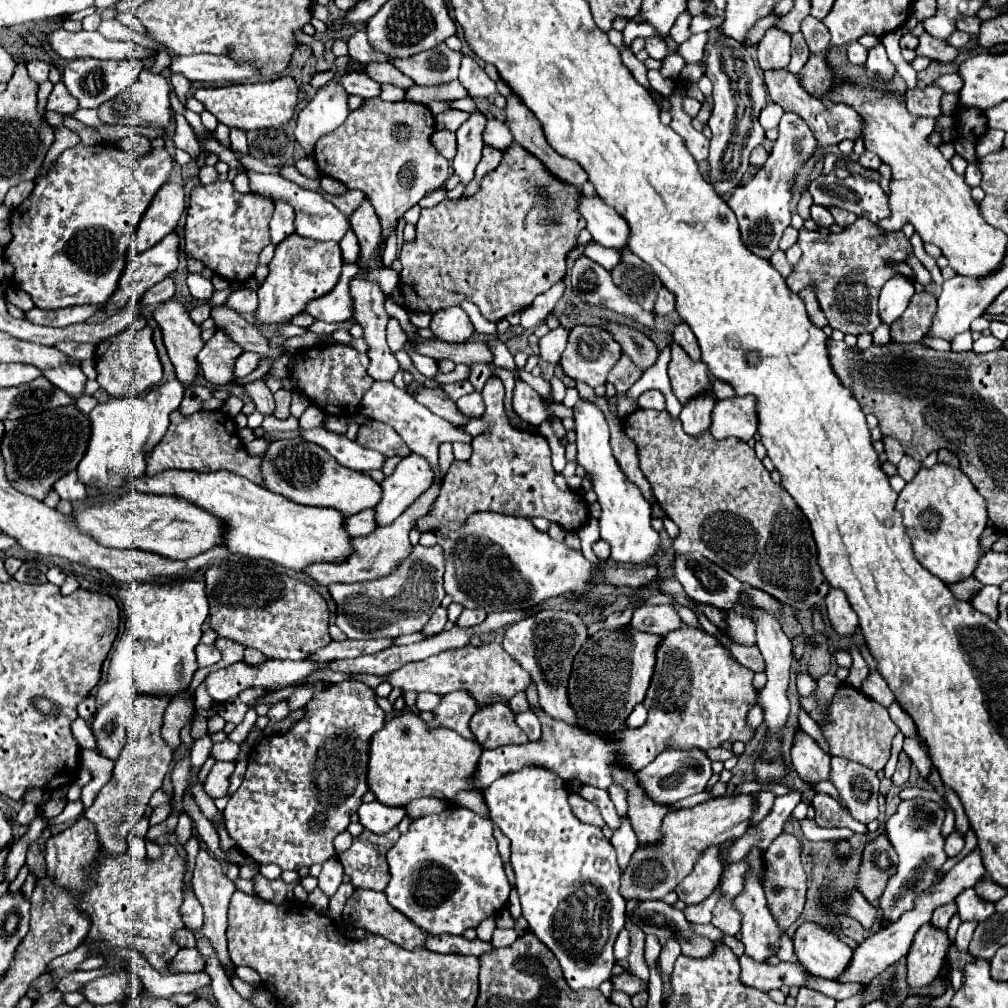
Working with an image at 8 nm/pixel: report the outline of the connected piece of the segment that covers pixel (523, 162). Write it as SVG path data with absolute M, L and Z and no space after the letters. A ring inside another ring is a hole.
M521 145L511 147L511 151L505 151L505 153L503 153L501 165L499 165L495 171L491 171L489 175L483 177L483 183L481 183L479 193L475 193L475 195L469 197L469 199L453 199L453 201L451 201L451 199L445 199L445 201L441 201L439 205L435 205L433 209L423 209L423 211L421 211L421 219L419 219L419 223L417 223L417 237L415 237L415 241L405 243L403 249L401 249L401 255L399 255L401 265L403 265L403 271L401 271L401 277L399 277L399 289L403 291L403 295L405 295L405 299L407 299L405 309L407 309L407 311L417 311L417 313L429 313L429 315L433 315L433 313L437 313L439 309L447 309L447 307L459 305L459 301L463 301L463 299L469 299L469 301L473 301L473 303L479 307L479 311L481 311L481 315L483 315L485 319L495 321L495 323L501 321L501 319L505 319L505 317L511 315L511 313L523 311L525 307L531 305L531 301L533 301L537 295L545 293L545 291L551 289L559 279L565 277L565 259L567 259L567 253L571 251L571 247L575 245L575 239L579 237L581 229L585 227L583 217L581 217L579 211L575 209L575 199L577 199L577 195L579 195L579 189L577 189L577 187L571 187L569 183L563 183L563 181L557 179L553 173L549 173L549 171L545 169L545 165L543 165L535 155L527 153Z

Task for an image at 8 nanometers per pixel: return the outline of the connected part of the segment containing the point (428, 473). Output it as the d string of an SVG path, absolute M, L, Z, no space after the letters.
M415 453L403 457L393 475L381 483L383 499L375 507L377 525L393 523L423 491L433 485L433 479L435 473L427 459Z

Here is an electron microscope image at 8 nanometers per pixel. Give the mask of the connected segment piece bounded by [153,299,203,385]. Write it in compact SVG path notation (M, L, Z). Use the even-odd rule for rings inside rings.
M173 299L157 305L157 309L153 311L153 319L161 327L163 343L171 363L175 365L177 379L183 385L193 383L199 369L197 353L203 349L199 325L195 325L187 309Z

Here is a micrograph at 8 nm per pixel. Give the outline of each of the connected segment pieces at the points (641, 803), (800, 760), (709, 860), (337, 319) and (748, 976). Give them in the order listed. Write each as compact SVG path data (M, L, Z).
M615 769L613 783L627 791L629 803L629 821L637 835L639 847L653 847L661 841L661 821L669 813L669 807L663 803L653 803L651 797L637 783L637 771Z
M801 729L797 731L795 743L791 747L791 763L799 779L803 779L809 785L829 779L829 771L831 771L829 755L825 755L819 749L819 745L811 741L811 737L805 735Z
M709 847L693 871L677 885L675 893L685 905L697 905L705 901L717 887L723 865L719 863L719 847Z
M345 263L341 279L335 285L335 289L323 295L323 299L309 303L307 313L325 323L341 323L341 321L351 319L353 317L353 297L349 291L349 281L353 279L355 271L357 271L357 265Z
M741 955L741 977L739 981L747 987L755 987L759 991L771 991L771 989L779 989L781 985L803 985L803 971L799 969L799 965L793 963L779 963L779 965L769 965L769 963L755 963L753 959L749 959L747 955Z

